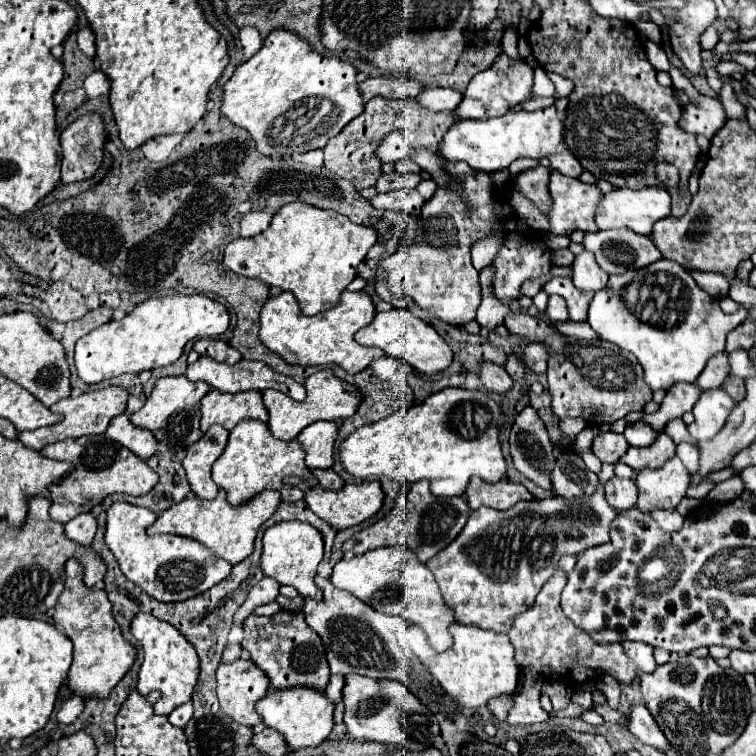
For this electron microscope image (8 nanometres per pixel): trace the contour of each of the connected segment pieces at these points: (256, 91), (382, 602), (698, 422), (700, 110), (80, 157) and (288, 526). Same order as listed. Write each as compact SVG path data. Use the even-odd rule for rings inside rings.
M273 30L261 50L239 64L225 84L223 114L255 138L265 156L295 156L325 144L363 112L363 94L353 64L323 56L301 36ZM307 98L307 102L303 102Z
M387 546L387 548L369 550L351 560L339 560L333 566L331 582L333 586L351 592L353 596L367 602L371 608L383 614L401 616L421 626L429 636L429 644L437 652L443 652L453 644L453 636L449 634L449 626L455 622L453 610L443 600L431 570L417 560L411 548Z
M721 388L703 392L703 396L699 398L699 402L693 408L695 422L687 426L689 434L697 442L713 438L725 426L725 420L731 414L733 406L735 406L735 402Z
M701 96L697 104L687 104L683 108L679 125L686 132L711 139L723 127L725 120L727 116L721 102L717 98Z
M97 112L77 118L61 132L63 184L89 180L97 174L105 154L105 122Z
M289 520L275 524L265 530L263 534L263 554L261 554L261 568L265 576L277 578L279 584L293 586L301 598L313 598L319 602L323 600L323 592L315 586L317 564L323 560L323 536L317 528L307 522Z

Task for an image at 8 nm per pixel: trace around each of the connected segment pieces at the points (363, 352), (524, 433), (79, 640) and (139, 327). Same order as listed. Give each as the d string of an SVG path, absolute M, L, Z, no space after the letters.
M283 292L265 302L261 310L261 342L275 354L279 354L287 364L295 366L325 366L339 364L345 372L357 374L365 370L373 360L381 358L385 352L379 348L367 348L355 342L355 332L369 326L375 318L375 304L367 292L341 294L341 302L315 316L305 316L297 304L293 292Z
M525 406L517 414L517 418L515 418L513 426L511 426L509 448L511 448L511 458L513 458L515 468L525 478L535 482L539 488L553 492L553 488L551 488L551 472L555 468L555 448L553 448L553 442L549 440L549 434L545 430L545 422L537 416L537 412L531 406Z
M75 558L67 560L65 574L65 590L59 596L53 620L55 626L73 642L75 648L73 664L69 670L69 688L73 690L73 694L79 694L83 698L107 698L107 694L133 666L137 658L137 648L123 638L121 628L113 618L107 592L103 588L89 588L83 584L83 566Z
M169 294L139 304L123 320L111 320L83 338L75 346L75 366L79 378L95 384L125 372L143 372L173 364L183 354L189 340L197 336L221 336L229 328L231 316L225 304L201 294Z

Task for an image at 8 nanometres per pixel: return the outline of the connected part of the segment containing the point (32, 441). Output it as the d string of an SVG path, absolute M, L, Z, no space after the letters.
M109 386L109 388L103 388L103 390L95 390L95 392L87 392L87 394L81 394L77 398L65 398L65 400L59 400L57 404L51 406L53 412L59 412L63 414L65 418L53 426L45 426L45 428L37 428L37 430L27 430L27 432L21 432L19 434L19 440L33 448L33 450L43 450L47 444L53 444L53 442L59 442L59 440L67 440L67 438L79 438L79 436L91 436L91 434L105 434L111 418L123 414L127 410L127 398L129 398L129 392L125 388L119 388L119 386Z

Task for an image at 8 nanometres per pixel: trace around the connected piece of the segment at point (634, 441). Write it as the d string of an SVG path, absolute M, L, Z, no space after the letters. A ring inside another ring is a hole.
M643 418L637 422L629 422L625 428L625 438L631 446L649 446L657 438L657 430L653 430Z

